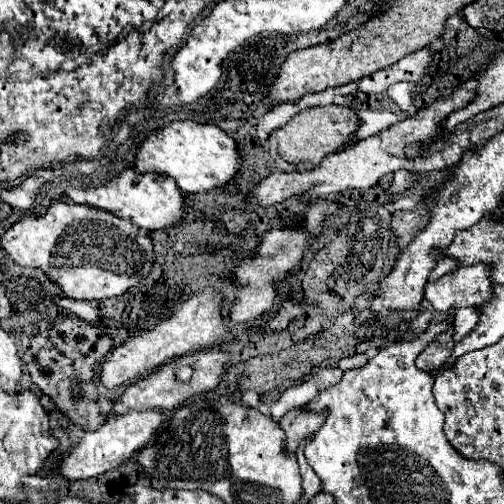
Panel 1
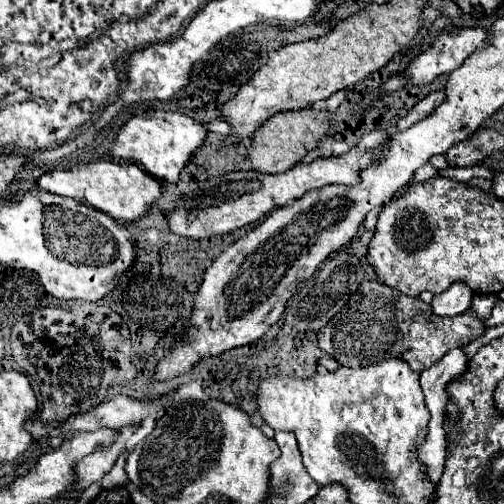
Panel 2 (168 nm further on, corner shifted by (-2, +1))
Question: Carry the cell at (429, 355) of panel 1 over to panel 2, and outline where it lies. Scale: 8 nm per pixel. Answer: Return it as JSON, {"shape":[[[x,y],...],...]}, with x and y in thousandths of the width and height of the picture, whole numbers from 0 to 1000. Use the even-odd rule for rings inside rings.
{"shape":[[[720,558],[712,577],[692,593],[692,605],[685,605],[681,617],[637,653],[633,688],[677,724],[692,728],[736,724],[768,708],[796,708],[819,736],[843,736],[891,692],[927,685],[958,661],[962,645],[931,621],[867,629],[859,625],[855,605],[839,601],[831,589],[808,589],[760,562]]]}

